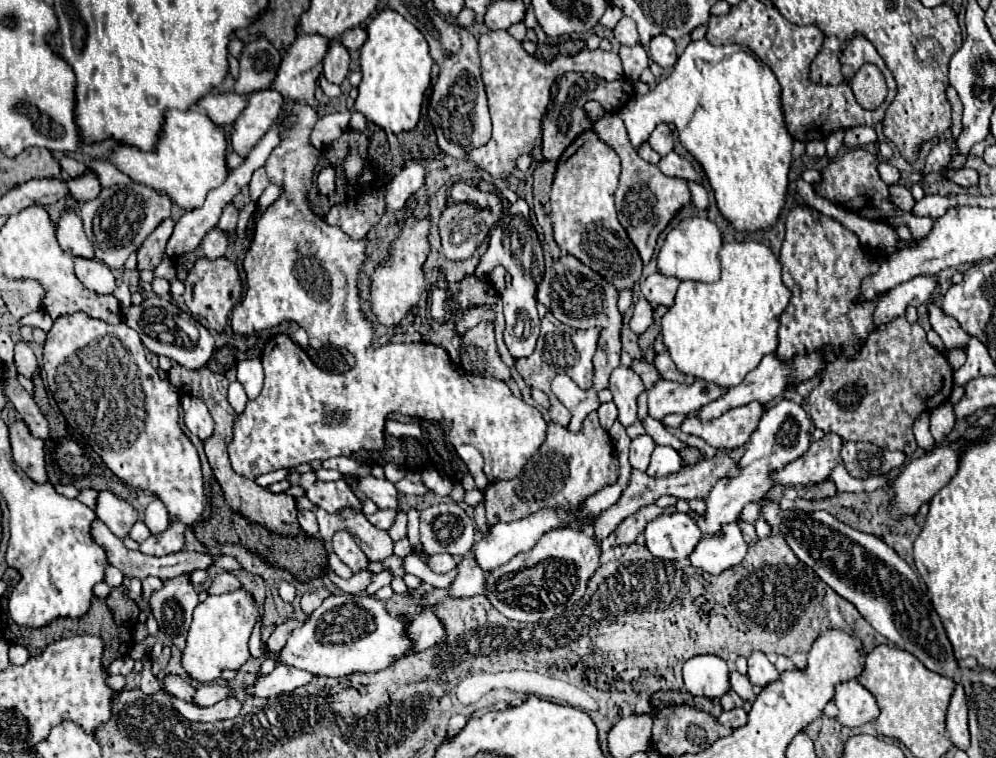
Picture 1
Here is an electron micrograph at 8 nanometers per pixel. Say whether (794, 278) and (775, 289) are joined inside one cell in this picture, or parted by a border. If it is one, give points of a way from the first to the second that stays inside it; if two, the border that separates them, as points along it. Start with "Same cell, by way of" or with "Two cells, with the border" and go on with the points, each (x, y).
Two cells, with the border (776, 353), (778, 348), (779, 318), (788, 306), (792, 296), (791, 290), (785, 286), (782, 279), (782, 266), (779, 257)

